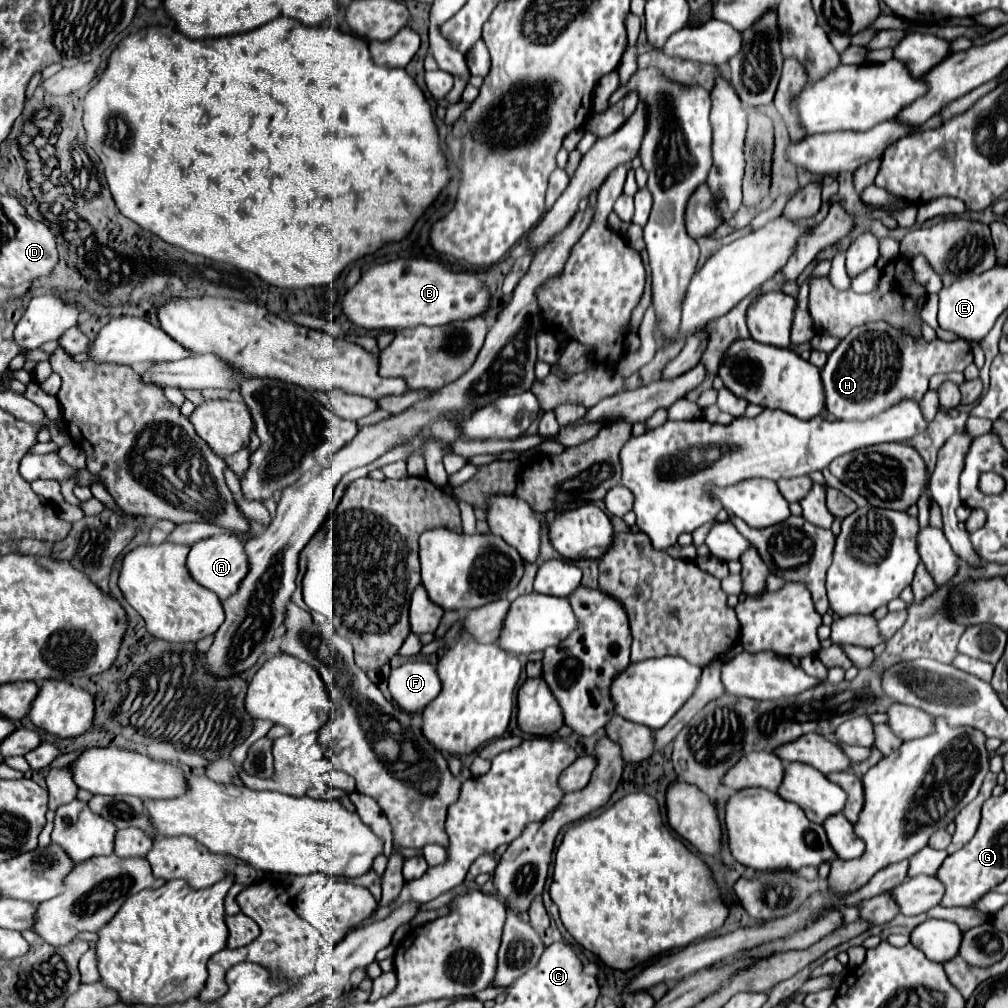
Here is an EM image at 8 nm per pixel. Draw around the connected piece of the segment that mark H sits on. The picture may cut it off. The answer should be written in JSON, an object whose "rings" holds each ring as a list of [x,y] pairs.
{"rings":[[[883,320],[853,328],[853,332],[849,332],[841,344],[839,342],[838,338],[817,334],[810,341],[813,349],[831,353],[821,370],[821,380],[825,386],[827,412],[839,420],[869,418],[905,398],[921,402],[931,376],[963,372],[973,362],[971,346],[965,340],[927,342],[923,336],[915,338]]]}

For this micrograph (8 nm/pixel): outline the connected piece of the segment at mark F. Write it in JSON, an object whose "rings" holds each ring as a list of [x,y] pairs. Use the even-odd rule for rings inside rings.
{"rings":[[[409,660],[403,666],[391,670],[389,692],[399,708],[411,714],[423,710],[439,696],[441,680],[429,662]]]}

